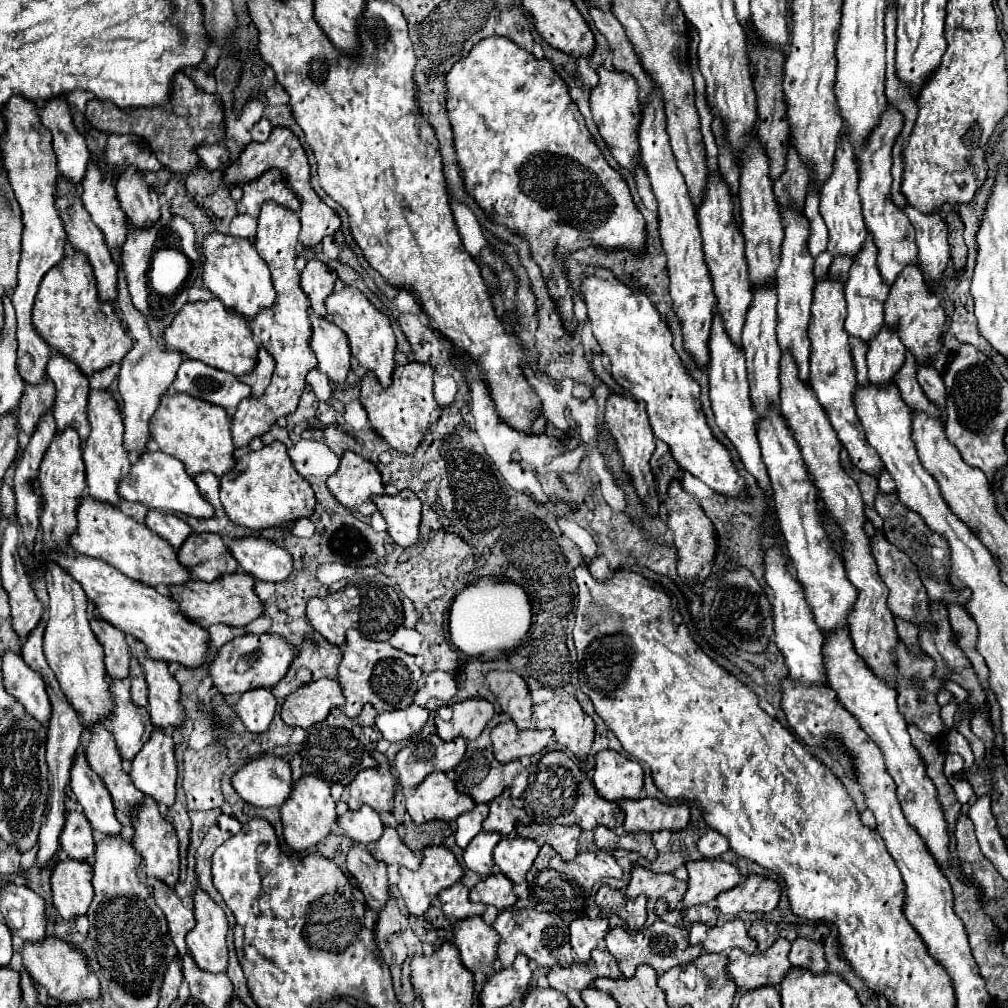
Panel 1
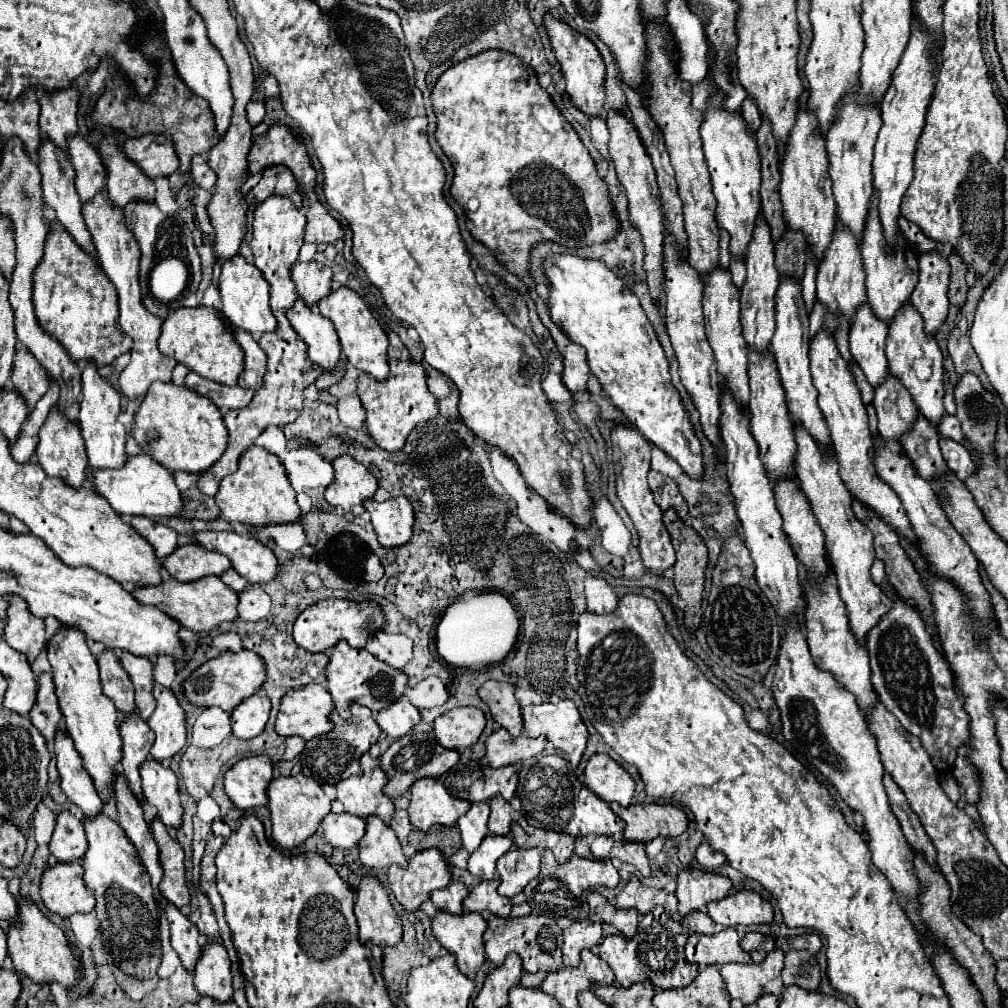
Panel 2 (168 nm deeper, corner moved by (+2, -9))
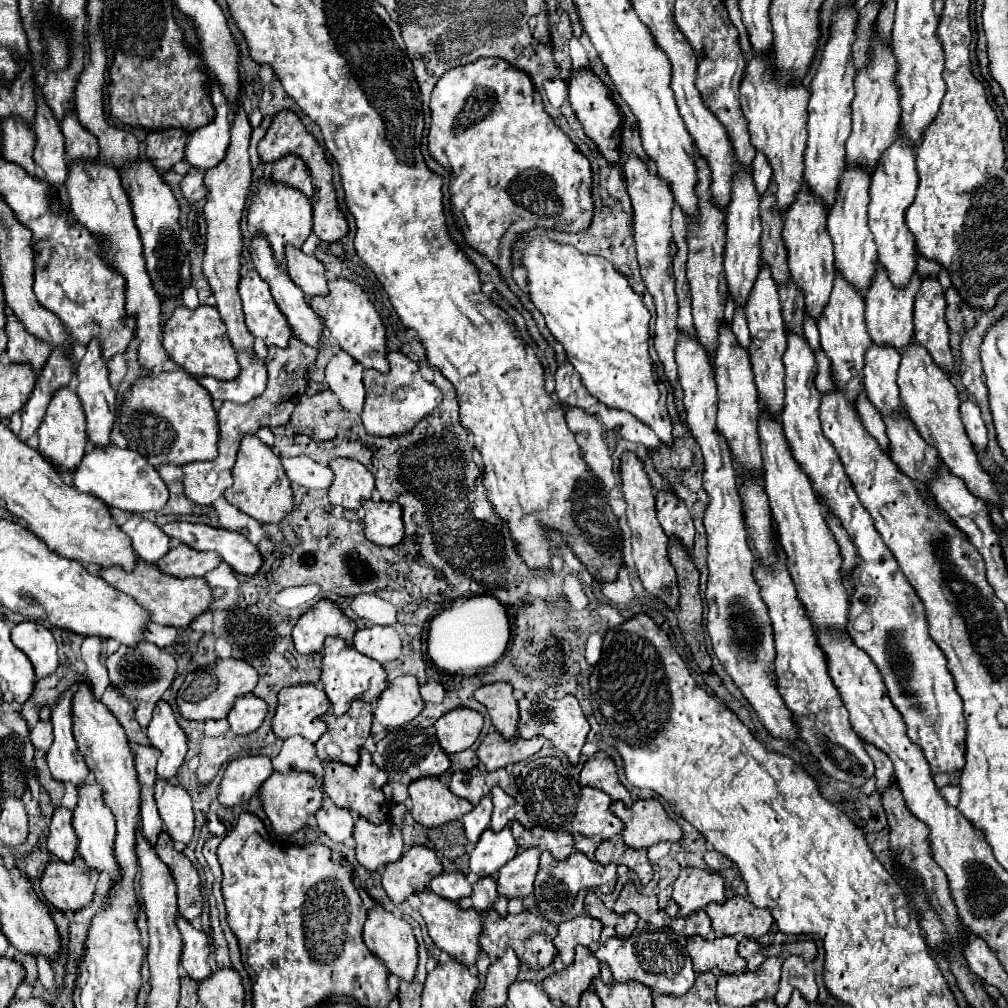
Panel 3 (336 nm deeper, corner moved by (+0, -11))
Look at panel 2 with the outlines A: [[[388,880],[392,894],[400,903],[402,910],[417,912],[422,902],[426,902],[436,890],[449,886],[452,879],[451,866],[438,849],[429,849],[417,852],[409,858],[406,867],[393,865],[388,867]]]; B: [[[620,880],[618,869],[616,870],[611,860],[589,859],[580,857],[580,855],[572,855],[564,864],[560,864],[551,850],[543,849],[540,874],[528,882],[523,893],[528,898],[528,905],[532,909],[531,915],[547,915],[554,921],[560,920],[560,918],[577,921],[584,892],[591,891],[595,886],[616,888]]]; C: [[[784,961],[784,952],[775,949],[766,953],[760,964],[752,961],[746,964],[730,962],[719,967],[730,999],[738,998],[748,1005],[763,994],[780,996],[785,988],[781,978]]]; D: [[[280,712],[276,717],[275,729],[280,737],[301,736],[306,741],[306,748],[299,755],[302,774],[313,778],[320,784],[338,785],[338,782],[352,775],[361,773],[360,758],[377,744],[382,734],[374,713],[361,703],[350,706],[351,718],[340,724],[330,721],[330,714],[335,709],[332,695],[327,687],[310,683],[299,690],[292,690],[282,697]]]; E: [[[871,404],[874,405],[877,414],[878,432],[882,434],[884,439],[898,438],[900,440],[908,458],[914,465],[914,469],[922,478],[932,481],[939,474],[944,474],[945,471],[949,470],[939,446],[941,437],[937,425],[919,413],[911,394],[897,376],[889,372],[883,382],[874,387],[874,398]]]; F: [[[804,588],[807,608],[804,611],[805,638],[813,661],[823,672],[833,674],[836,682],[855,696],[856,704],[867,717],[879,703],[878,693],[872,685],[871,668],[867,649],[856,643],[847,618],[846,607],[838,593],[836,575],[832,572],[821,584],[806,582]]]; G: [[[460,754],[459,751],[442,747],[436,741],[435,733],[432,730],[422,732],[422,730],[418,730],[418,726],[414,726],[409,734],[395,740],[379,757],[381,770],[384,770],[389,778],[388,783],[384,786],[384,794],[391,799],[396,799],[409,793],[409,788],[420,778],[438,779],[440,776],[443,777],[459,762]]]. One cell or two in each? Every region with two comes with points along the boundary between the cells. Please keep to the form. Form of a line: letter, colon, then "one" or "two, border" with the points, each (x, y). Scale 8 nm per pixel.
A: one
B: one
C: one
D: two, border (334, 725), (322, 735), (307, 740)
E: two, border (919, 413), (910, 428), (899, 439)
F: one
G: one

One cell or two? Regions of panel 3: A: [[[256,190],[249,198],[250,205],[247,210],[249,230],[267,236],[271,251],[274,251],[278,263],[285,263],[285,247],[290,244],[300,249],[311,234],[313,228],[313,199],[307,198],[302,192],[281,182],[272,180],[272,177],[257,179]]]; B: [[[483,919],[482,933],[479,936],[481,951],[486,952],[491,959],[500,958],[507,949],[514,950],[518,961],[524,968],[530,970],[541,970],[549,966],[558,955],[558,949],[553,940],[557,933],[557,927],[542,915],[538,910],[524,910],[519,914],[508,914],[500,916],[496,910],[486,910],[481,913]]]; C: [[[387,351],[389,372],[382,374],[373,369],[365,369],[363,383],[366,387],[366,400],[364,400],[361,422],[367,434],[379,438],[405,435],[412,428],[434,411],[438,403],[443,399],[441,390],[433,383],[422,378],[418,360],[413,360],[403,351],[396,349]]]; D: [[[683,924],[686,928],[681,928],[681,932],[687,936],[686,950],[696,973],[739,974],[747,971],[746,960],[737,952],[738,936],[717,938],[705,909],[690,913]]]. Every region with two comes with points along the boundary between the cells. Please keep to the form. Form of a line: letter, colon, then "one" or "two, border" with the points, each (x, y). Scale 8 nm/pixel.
A: one
B: one
C: one
D: two, border (687, 937), (699, 935), (703, 939), (709, 940), (716, 937)

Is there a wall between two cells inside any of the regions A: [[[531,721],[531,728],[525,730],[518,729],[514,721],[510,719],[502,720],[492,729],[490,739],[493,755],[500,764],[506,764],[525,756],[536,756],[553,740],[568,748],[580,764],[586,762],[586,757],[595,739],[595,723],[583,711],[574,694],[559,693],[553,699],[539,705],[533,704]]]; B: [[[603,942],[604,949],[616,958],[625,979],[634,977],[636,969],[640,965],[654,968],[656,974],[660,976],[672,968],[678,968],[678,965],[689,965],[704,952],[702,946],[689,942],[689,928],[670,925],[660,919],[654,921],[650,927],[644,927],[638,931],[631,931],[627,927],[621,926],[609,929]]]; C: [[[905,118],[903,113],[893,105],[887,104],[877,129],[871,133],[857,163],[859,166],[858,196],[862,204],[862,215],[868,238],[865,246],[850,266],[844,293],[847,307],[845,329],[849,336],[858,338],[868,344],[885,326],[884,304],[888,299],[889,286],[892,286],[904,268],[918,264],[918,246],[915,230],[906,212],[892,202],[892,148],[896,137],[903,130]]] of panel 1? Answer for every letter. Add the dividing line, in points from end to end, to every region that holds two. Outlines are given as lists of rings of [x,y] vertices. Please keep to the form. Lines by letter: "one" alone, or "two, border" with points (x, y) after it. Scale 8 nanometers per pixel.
A: two, border (531, 728), (548, 728), (553, 733), (552, 737), (554, 739)
B: one
C: two, border (869, 233), (876, 252), (874, 263), (877, 266), (877, 271), (882, 281), (888, 286)

